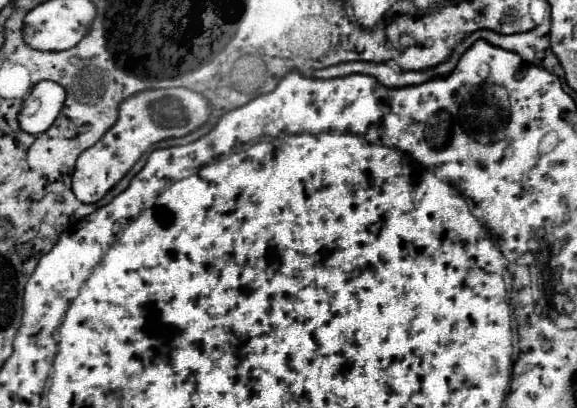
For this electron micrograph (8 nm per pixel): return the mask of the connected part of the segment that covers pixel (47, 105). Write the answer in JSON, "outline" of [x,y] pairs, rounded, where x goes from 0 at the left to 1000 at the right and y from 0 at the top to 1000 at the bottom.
{"outline":[[[88,196],[68,201],[43,240],[40,265],[33,275],[36,314],[57,333],[75,328],[102,284],[109,255],[113,255],[113,216],[106,206]]]}

